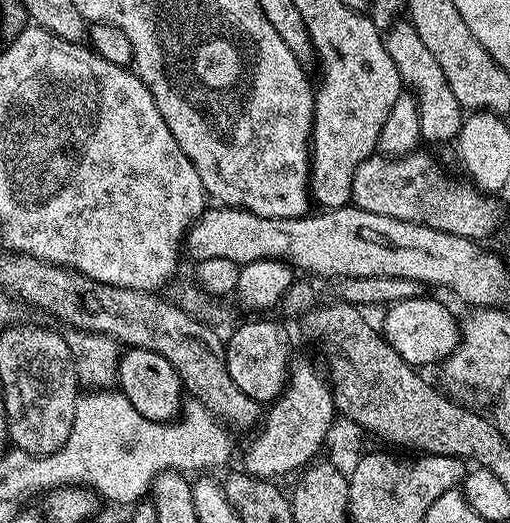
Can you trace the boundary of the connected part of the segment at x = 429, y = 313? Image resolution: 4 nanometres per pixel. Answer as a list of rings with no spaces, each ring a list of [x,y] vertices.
[[[424,296],[392,302],[386,307],[381,333],[389,345],[411,366],[424,368],[442,363],[455,350],[461,340],[461,322],[443,302]]]

